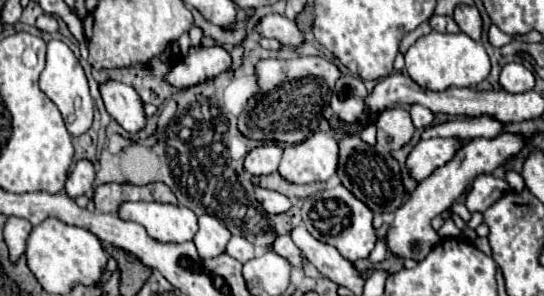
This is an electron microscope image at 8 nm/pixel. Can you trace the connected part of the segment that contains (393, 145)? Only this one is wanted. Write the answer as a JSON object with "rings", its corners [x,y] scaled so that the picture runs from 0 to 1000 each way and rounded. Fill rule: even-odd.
{"rings":[[[708,368],[693,402],[693,483],[711,510],[730,510],[756,476],[763,422],[744,368]]]}

